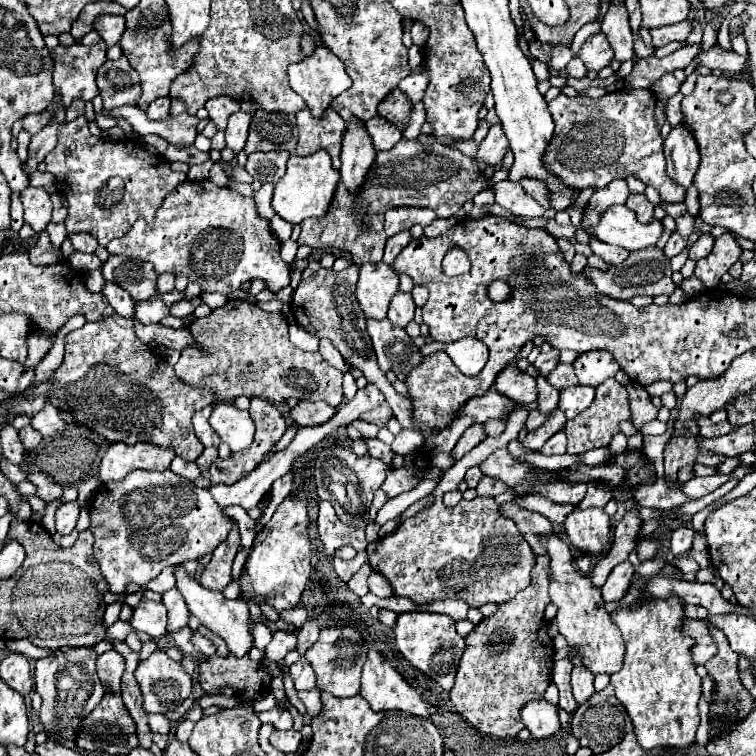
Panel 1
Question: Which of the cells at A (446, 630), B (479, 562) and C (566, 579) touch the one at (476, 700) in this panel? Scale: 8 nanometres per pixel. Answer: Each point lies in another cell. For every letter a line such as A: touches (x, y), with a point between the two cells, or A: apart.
A: touches (458, 665)
B: touches (525, 586)
C: touches (549, 576)

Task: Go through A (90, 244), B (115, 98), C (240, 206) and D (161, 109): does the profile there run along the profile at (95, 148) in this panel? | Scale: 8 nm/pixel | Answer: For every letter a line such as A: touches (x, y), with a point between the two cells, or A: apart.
A: touches (87, 233)
B: apart
C: touches (144, 217)
D: apart

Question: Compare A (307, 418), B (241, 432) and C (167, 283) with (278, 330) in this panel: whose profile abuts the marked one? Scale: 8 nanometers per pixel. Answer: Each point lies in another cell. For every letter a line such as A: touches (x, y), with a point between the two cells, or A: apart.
A: touches (318, 401)
B: touches (225, 401)
C: apart

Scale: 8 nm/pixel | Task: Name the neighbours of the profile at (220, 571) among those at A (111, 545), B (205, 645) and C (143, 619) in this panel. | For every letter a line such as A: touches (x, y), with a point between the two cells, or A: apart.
A: touches (225, 539)
B: apart
C: apart

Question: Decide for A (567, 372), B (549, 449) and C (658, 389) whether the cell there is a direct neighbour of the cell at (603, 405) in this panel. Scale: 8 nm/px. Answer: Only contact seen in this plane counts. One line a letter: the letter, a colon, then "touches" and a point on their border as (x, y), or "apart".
A: apart
B: touches (566, 440)
C: apart

